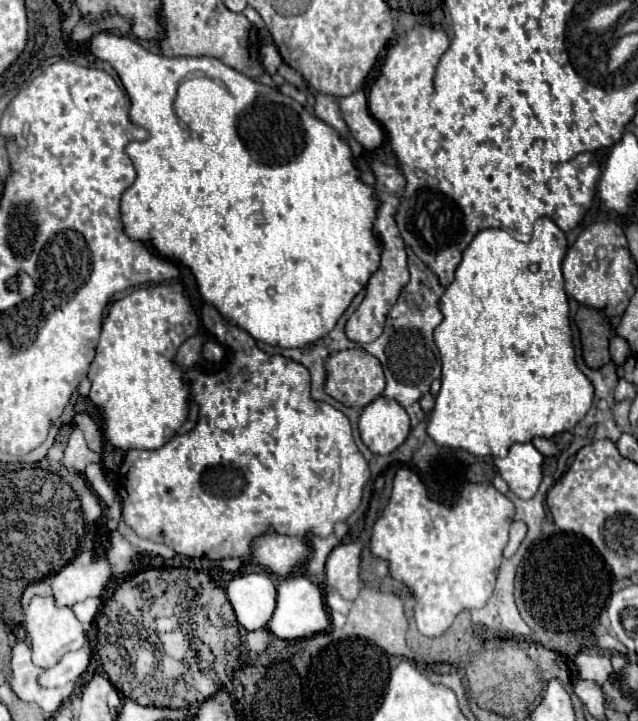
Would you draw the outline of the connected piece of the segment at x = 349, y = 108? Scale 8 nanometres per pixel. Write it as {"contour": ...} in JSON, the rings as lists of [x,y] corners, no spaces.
{"contour":[[[363,89],[341,97],[339,101],[341,107],[341,115],[351,131],[351,135],[367,149],[367,151],[375,151],[381,147],[381,143],[385,141],[385,131],[379,125],[379,121],[373,119],[373,115],[367,109],[367,95]]]}

